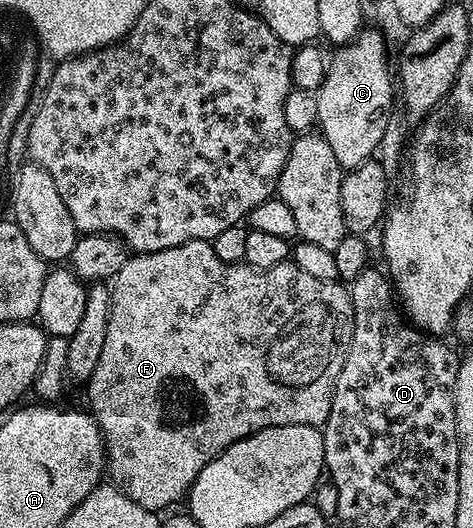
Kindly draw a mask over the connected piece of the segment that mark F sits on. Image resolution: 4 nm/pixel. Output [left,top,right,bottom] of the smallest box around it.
[86,239,354,512]

